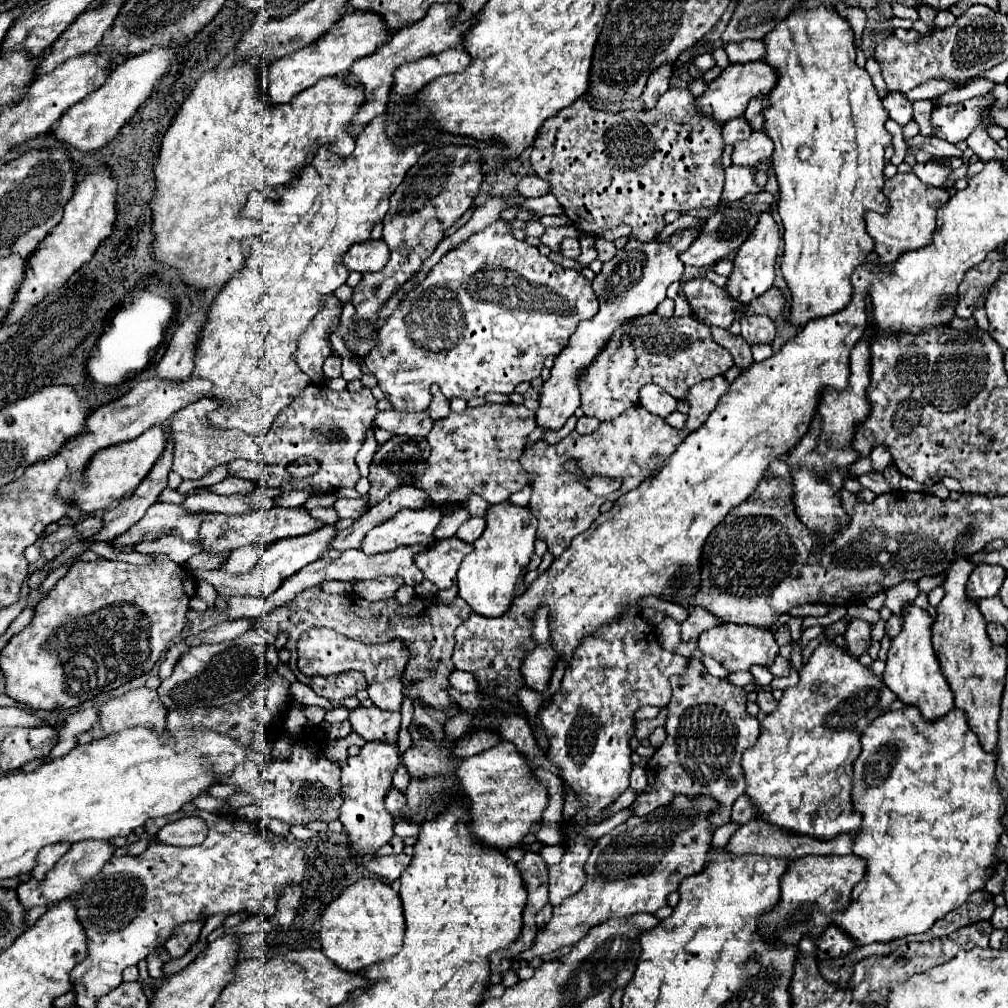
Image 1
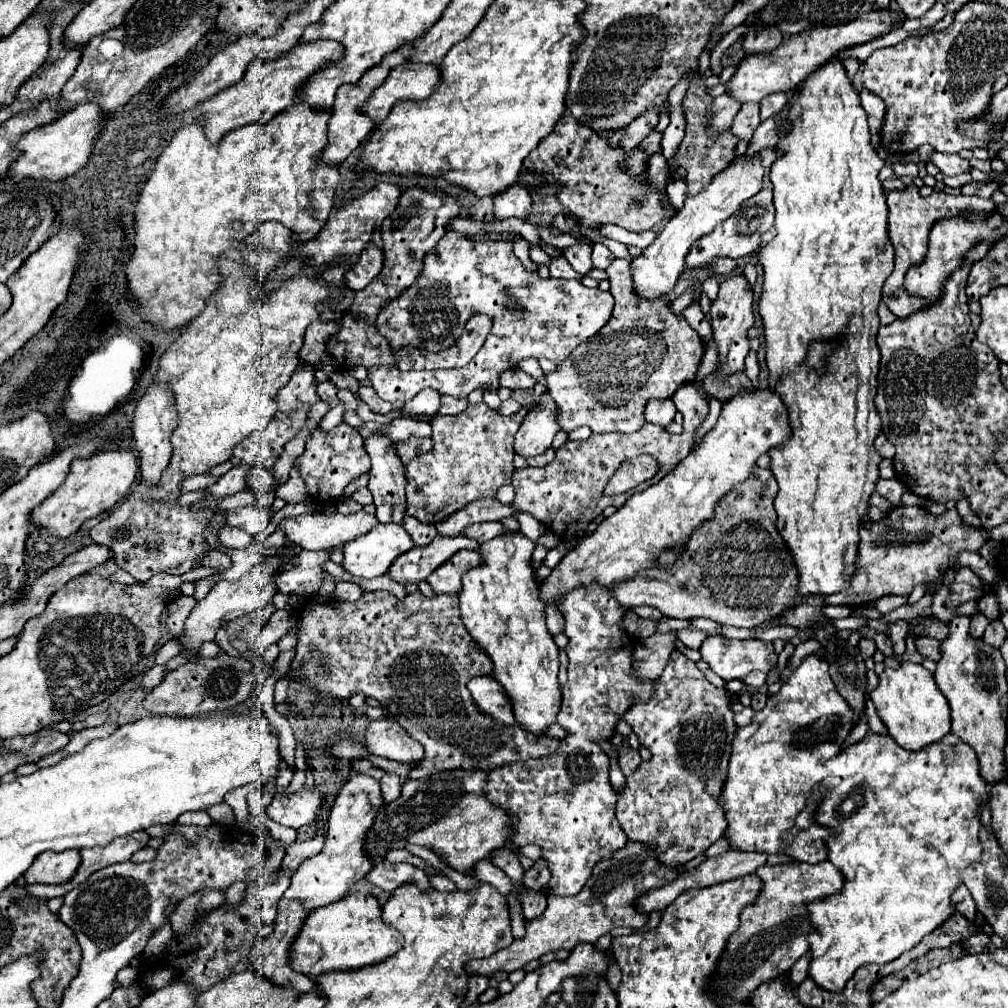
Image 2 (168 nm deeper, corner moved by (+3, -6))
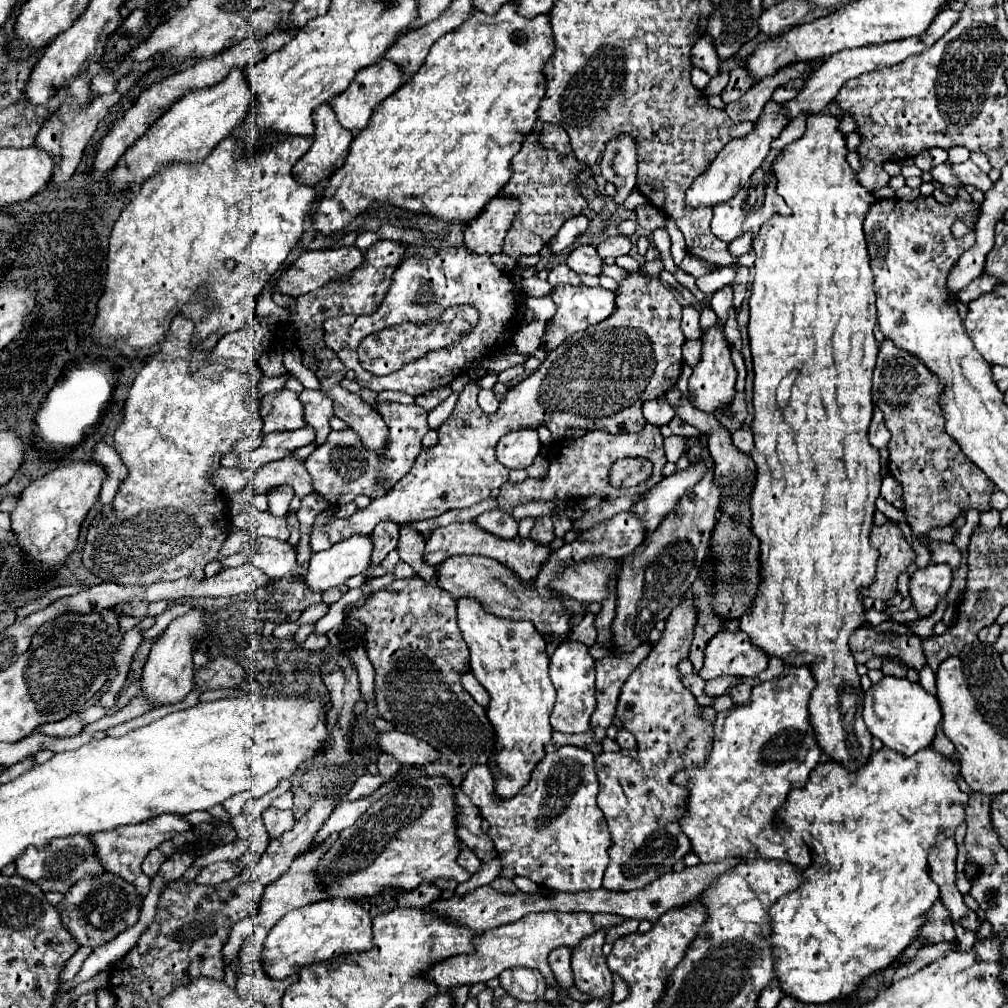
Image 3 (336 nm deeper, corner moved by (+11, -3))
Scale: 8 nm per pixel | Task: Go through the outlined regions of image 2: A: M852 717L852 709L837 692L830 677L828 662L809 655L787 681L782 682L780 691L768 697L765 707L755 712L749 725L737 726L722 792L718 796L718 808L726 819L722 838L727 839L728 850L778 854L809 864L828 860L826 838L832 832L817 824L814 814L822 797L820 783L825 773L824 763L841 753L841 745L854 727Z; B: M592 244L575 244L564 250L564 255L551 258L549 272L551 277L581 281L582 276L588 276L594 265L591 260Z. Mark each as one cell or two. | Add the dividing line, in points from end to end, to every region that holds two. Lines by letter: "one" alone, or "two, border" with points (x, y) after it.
A: one
B: two, border (563, 255), (571, 266), (581, 276)

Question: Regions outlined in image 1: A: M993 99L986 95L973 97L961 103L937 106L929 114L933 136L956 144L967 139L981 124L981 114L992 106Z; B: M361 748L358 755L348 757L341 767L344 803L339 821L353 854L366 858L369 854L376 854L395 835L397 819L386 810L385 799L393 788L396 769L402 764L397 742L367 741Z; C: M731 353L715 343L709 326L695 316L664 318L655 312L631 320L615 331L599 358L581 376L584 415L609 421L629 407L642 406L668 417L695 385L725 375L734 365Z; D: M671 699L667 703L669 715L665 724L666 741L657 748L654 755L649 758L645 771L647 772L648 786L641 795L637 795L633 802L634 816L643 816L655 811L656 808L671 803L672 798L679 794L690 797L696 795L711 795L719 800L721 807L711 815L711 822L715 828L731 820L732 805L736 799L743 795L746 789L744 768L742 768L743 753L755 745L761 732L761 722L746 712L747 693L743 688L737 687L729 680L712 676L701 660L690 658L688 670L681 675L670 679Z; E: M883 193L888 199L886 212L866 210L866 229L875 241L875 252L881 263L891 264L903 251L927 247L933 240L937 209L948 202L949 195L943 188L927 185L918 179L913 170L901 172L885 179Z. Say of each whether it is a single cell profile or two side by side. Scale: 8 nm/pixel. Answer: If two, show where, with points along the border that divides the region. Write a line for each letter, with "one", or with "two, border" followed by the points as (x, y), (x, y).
A: one
B: one
C: two, border (678, 400), (659, 384), (647, 382), (639, 389), (638, 405)
D: one
E: one

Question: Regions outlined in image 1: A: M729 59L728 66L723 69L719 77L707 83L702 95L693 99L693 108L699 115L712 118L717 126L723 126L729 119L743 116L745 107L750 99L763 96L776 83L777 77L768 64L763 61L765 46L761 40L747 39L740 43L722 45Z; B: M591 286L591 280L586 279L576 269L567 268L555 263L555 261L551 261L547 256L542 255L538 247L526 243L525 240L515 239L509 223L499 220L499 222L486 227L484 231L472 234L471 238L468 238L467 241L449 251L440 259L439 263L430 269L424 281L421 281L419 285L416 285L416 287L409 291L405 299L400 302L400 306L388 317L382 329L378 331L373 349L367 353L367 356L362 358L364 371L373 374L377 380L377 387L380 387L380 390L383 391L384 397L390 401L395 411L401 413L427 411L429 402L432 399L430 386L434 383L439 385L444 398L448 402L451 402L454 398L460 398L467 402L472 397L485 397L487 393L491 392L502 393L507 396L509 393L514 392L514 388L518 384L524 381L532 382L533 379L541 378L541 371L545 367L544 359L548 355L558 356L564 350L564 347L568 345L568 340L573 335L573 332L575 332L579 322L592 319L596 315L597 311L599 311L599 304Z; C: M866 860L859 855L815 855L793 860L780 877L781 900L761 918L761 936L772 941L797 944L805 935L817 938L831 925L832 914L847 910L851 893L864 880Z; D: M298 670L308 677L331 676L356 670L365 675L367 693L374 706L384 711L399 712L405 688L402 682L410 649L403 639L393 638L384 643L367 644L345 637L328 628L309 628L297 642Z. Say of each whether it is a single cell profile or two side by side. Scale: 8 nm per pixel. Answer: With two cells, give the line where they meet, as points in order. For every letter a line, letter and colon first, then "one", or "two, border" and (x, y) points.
A: two, border (762, 60), (745, 62), (729, 64)
B: one
C: one
D: one

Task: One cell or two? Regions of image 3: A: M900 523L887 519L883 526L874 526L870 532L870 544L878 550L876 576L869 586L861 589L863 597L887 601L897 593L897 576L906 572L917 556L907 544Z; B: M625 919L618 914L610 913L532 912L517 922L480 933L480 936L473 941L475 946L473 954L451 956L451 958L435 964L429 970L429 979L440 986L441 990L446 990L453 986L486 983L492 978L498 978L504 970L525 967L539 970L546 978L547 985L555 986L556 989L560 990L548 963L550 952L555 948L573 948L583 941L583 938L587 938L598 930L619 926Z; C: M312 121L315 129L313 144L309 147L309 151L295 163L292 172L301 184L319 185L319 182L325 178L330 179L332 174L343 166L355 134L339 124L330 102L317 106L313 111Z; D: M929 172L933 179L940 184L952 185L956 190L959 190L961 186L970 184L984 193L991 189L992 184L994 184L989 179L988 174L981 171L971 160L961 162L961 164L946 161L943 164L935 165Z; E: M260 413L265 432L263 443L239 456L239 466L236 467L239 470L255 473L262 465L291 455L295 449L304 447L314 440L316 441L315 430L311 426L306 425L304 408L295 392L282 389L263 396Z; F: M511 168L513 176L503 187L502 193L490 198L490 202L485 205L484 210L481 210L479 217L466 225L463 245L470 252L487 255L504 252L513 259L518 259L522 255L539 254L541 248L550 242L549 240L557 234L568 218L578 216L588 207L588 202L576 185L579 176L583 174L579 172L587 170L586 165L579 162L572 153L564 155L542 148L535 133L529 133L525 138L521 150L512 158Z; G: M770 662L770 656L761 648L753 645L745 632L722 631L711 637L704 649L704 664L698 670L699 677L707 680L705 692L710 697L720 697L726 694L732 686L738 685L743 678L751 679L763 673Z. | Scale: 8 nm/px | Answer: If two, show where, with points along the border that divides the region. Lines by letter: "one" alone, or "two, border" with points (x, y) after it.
A: one
B: one
C: one
D: two, border (946, 162), (950, 171), (964, 185)
E: two, border (305, 425), (292, 430), (265, 433)
F: two, border (501, 193), (515, 196), (518, 201), (516, 213), (501, 242), (502, 251)
G: two, border (742, 678), (735, 674), (724, 674), (707, 680)

